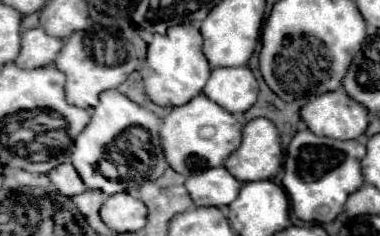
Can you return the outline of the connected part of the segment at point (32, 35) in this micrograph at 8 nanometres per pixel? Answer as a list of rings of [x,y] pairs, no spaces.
[[[40,26],[22,32],[22,50],[16,58],[20,68],[42,68],[54,62],[58,50],[62,48],[62,40],[48,36]]]

